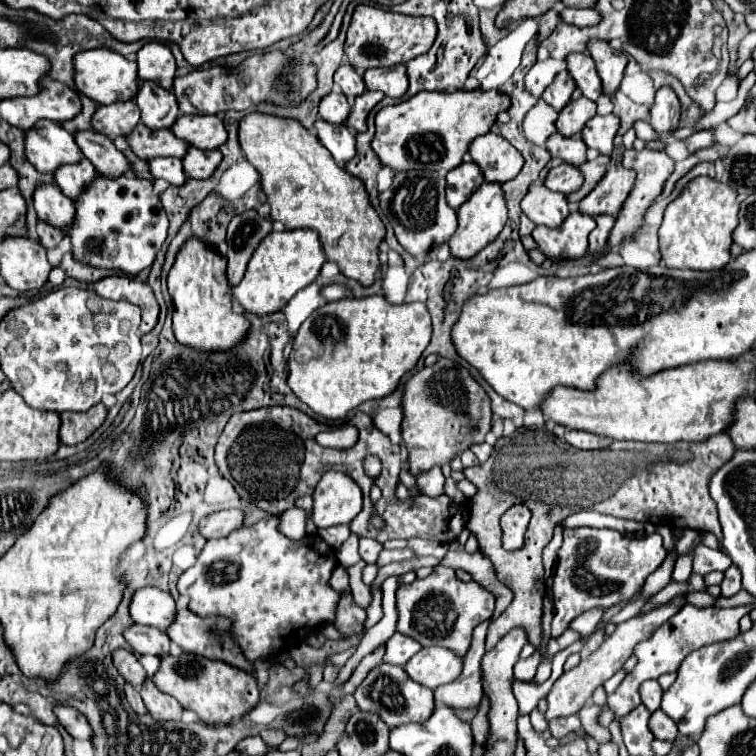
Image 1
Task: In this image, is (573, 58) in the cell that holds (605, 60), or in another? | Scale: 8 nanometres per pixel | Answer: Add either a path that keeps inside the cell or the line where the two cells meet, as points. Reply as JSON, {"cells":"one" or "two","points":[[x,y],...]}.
{"cells":"two","points":[[587,52],[590,53],[590,55],[594,58],[596,71],[598,72],[598,75],[600,76],[602,82],[602,94]]}

